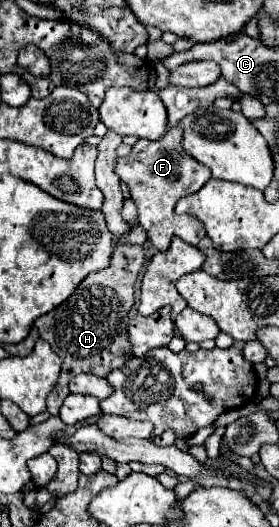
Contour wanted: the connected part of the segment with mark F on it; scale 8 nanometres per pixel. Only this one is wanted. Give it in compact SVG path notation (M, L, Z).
M175 126L163 138L159 138L155 142L137 140L131 154L125 158L119 158L115 164L119 178L131 190L131 198L139 210L139 222L141 222L143 230L147 232L147 238L159 252L169 248L173 236L179 236L183 242L187 242L191 246L197 246L199 240L205 236L201 222L195 222L191 216L175 216L173 214L173 208L179 198L197 192L211 178L207 166L203 166L201 162L195 162L183 150L181 142L183 142L183 130L179 130L179 126Z

